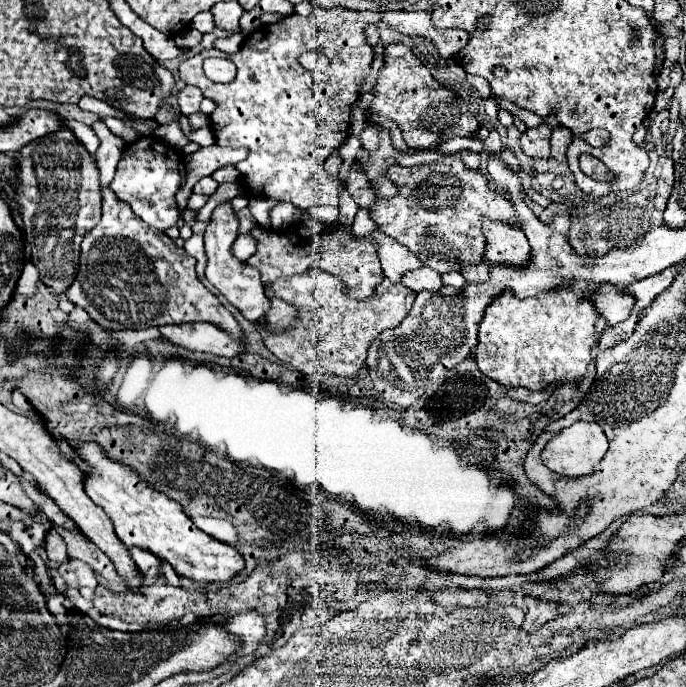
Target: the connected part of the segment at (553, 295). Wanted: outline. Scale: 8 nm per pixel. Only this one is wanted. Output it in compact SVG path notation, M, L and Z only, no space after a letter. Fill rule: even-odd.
M549 290L543 294L537 294L535 298L517 300L511 292L501 294L495 302L491 302L485 310L485 316L479 326L479 344L475 348L475 362L479 370L489 376L491 380L503 384L505 388L529 388L529 390L545 390L549 386L559 386L567 382L579 382L589 362L593 360L593 346L597 342L595 334L595 322L597 312L591 302L585 302L585 298L571 296L573 290Z

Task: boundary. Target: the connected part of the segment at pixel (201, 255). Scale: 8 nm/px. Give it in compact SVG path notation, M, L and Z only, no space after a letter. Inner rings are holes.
M193 234L189 240L185 240L187 254L191 254L193 258L197 258L197 278L203 280L203 270L207 266L207 256L205 256L205 248L203 248L203 236L201 234Z

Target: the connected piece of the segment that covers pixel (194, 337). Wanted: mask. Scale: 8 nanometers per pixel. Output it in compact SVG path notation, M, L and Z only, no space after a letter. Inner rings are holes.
M195 322L195 324L175 324L175 326L159 326L159 336L163 342L169 342L169 344L175 344L175 346L181 346L181 348L187 348L191 352L211 352L215 356L237 356L245 350L245 340L243 344L233 340L229 334L217 330L217 326L213 324L205 324L205 322Z

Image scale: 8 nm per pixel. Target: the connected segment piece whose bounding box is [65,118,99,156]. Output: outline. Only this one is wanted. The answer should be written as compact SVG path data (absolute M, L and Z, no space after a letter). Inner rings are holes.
M65 120L65 128L67 130L71 130L73 134L75 134L75 138L85 146L85 150L91 154L91 156L95 156L95 152L97 152L97 144L99 144L99 140L95 138L95 132L91 130L91 126L87 126L87 124L83 124L83 122L77 122L77 120Z

